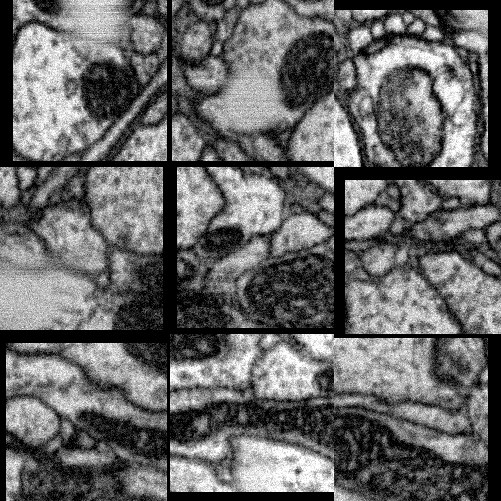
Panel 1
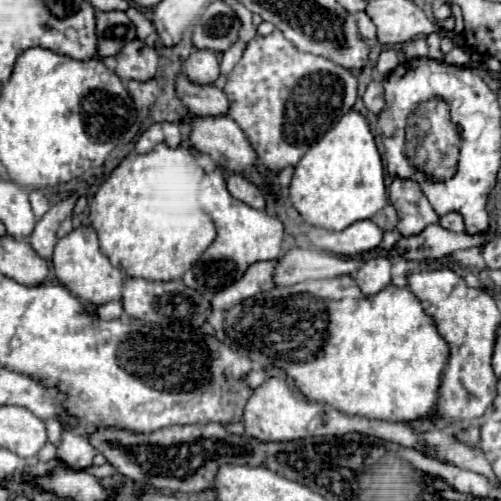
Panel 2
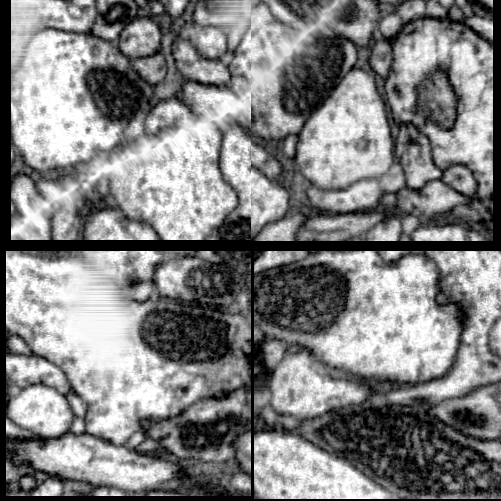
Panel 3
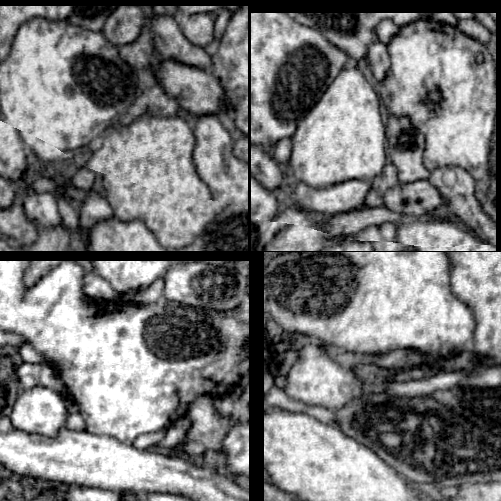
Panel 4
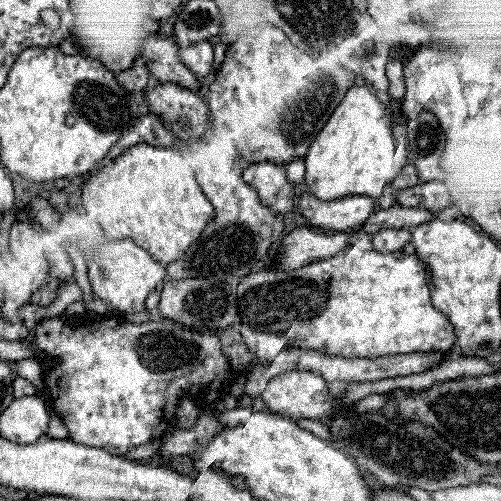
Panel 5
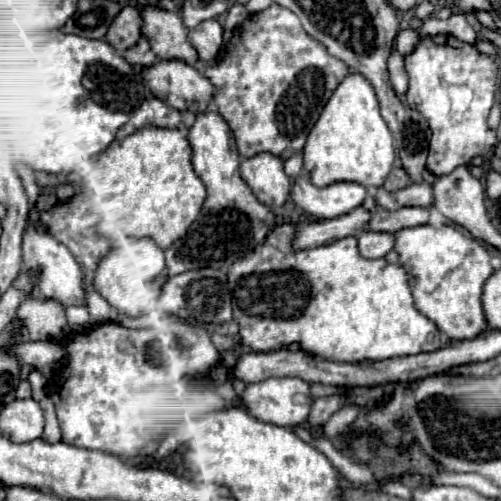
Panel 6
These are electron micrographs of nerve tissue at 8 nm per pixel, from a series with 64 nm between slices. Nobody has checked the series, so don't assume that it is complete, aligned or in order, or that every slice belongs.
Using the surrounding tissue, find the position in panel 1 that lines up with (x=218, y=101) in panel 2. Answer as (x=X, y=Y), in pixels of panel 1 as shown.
(x=213, y=69)

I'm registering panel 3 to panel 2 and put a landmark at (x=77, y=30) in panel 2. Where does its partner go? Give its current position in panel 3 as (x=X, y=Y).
(x=83, y=13)

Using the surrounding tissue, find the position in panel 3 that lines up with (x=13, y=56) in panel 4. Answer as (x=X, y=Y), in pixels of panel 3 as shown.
(x=26, y=66)

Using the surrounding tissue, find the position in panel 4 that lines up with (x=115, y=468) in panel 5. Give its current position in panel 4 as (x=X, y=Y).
(x=128, y=456)

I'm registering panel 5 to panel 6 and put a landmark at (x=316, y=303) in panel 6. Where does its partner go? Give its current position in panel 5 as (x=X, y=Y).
(x=328, y=299)

